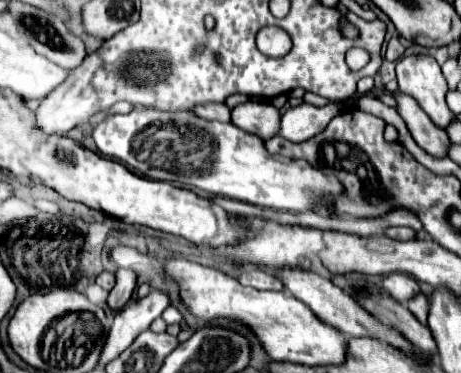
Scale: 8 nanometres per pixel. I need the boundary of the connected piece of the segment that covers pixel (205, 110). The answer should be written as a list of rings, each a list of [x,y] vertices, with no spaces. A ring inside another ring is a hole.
[[[207,103],[207,105],[197,105],[193,109],[195,115],[211,121],[221,121],[221,123],[231,123],[231,109],[225,103]]]

